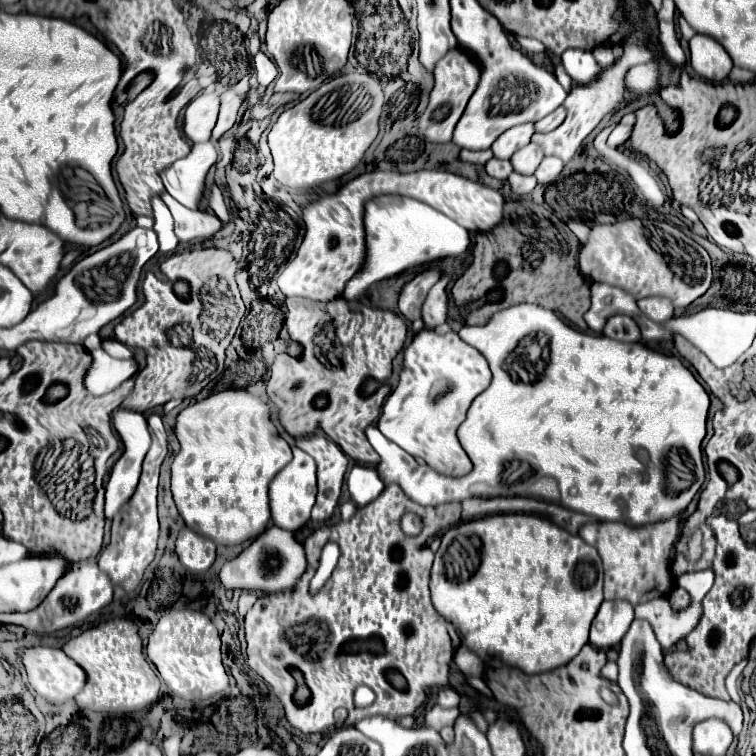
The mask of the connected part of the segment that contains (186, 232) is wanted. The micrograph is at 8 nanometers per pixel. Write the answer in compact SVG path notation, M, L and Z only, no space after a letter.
M174 201L174 229L180 241L192 241L192 239L210 239L222 229L222 221L214 213L206 211L192 211Z

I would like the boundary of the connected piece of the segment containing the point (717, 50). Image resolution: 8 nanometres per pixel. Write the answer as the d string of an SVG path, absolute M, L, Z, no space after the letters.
M694 35L690 39L690 65L700 77L714 83L726 81L734 67L726 49L710 35Z

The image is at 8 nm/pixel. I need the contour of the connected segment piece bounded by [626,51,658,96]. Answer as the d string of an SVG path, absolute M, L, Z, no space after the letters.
M650 51L650 59L648 63L636 65L626 73L626 87L634 94L643 96L650 94L650 91L656 87L656 79L658 79L658 65L652 63L653 55Z

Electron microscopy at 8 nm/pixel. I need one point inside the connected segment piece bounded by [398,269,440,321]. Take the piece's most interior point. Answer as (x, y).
(413, 295)

